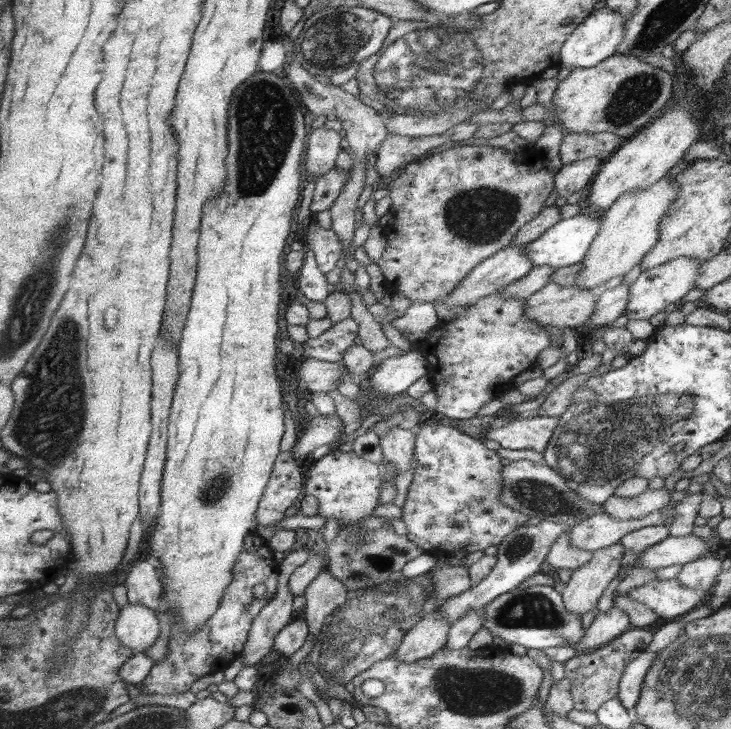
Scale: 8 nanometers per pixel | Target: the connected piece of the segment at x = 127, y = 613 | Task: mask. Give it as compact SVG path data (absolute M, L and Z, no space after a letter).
M128 604L116 620L120 642L136 653L145 653L160 636L160 620L155 613L140 605Z

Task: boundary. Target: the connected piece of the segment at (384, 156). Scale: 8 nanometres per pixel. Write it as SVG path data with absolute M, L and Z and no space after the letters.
M465 121L442 135L432 137L414 138L388 134L375 152L375 169L381 179L388 178L405 164L411 164L416 156L433 148L447 147L452 143L466 140L474 136L480 127L478 123Z

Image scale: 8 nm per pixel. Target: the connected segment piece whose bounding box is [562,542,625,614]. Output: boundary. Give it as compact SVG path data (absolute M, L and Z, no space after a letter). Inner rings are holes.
M620 542L593 552L590 562L577 568L563 589L564 605L570 613L588 613L597 606L608 584L617 577L624 546Z

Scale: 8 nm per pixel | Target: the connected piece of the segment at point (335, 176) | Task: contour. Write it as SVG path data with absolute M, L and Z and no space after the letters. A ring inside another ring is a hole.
M335 166L314 181L314 194L312 194L310 205L312 215L332 206L335 198L341 193L344 182L346 182L344 171L346 170Z

